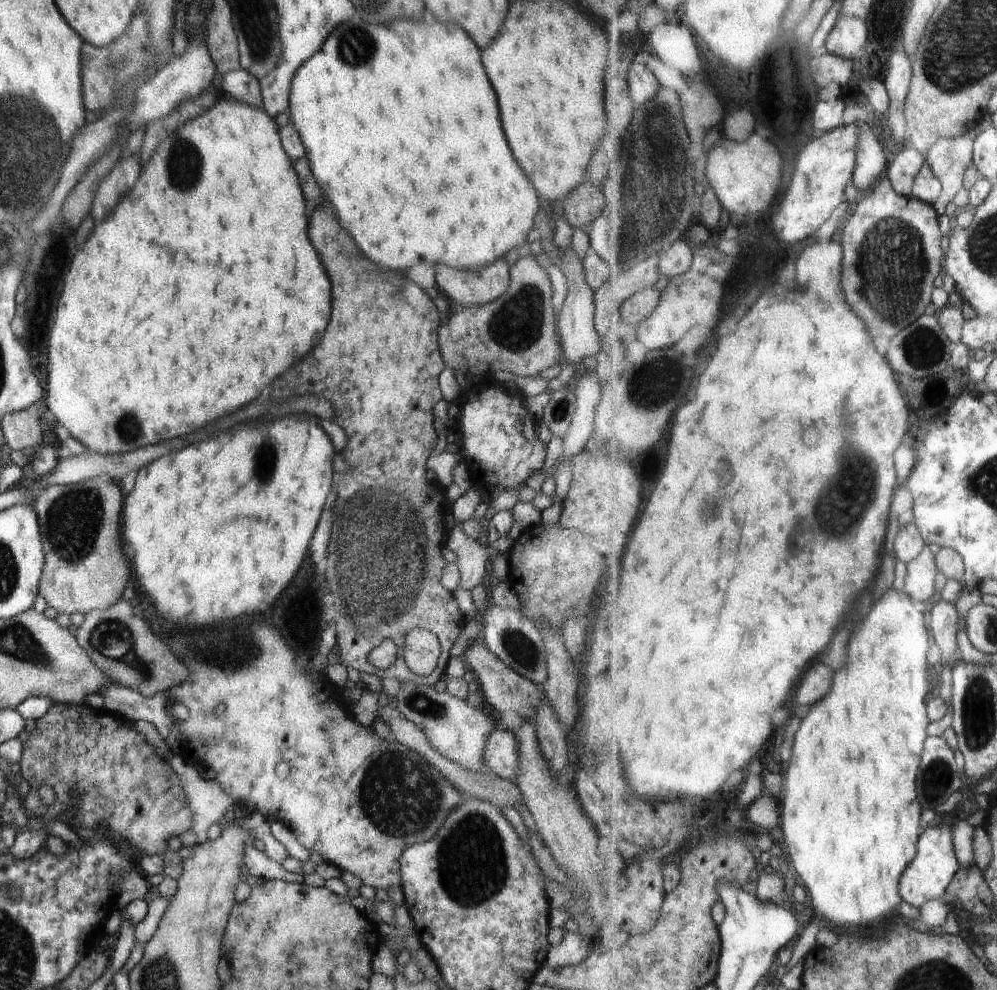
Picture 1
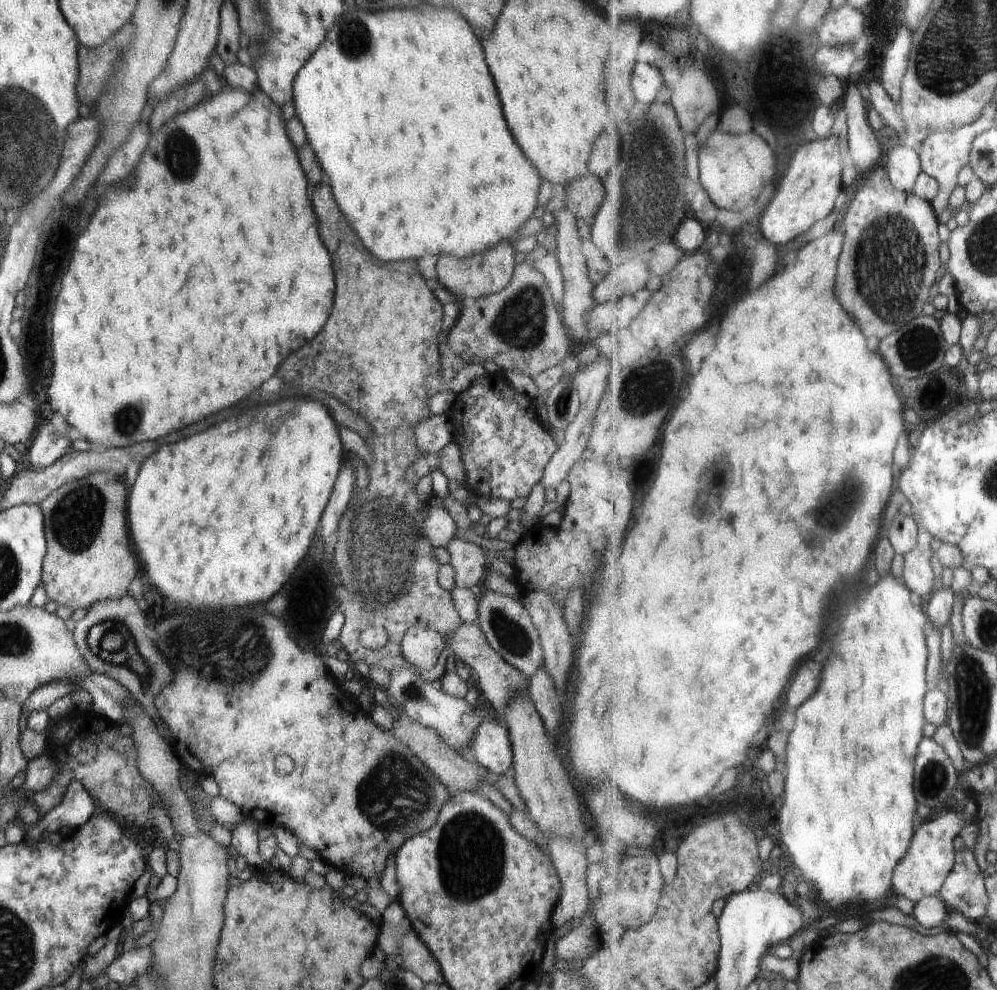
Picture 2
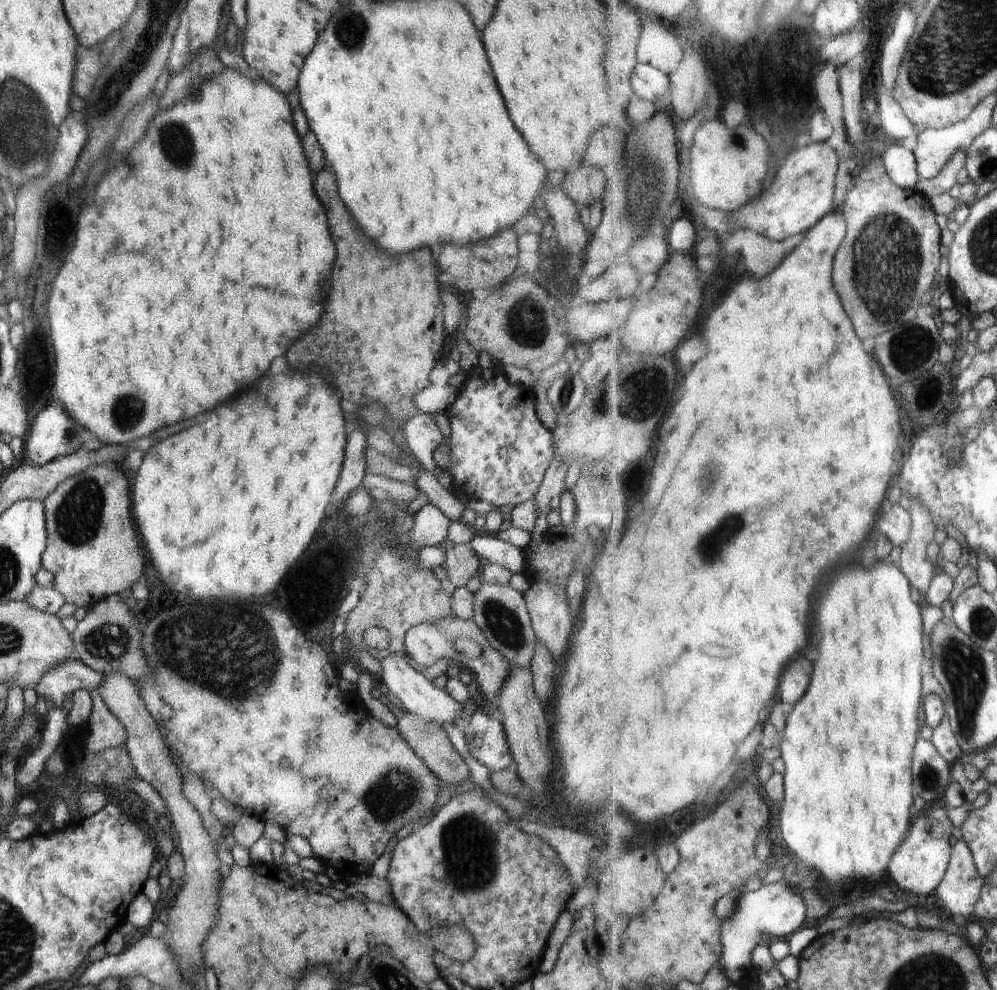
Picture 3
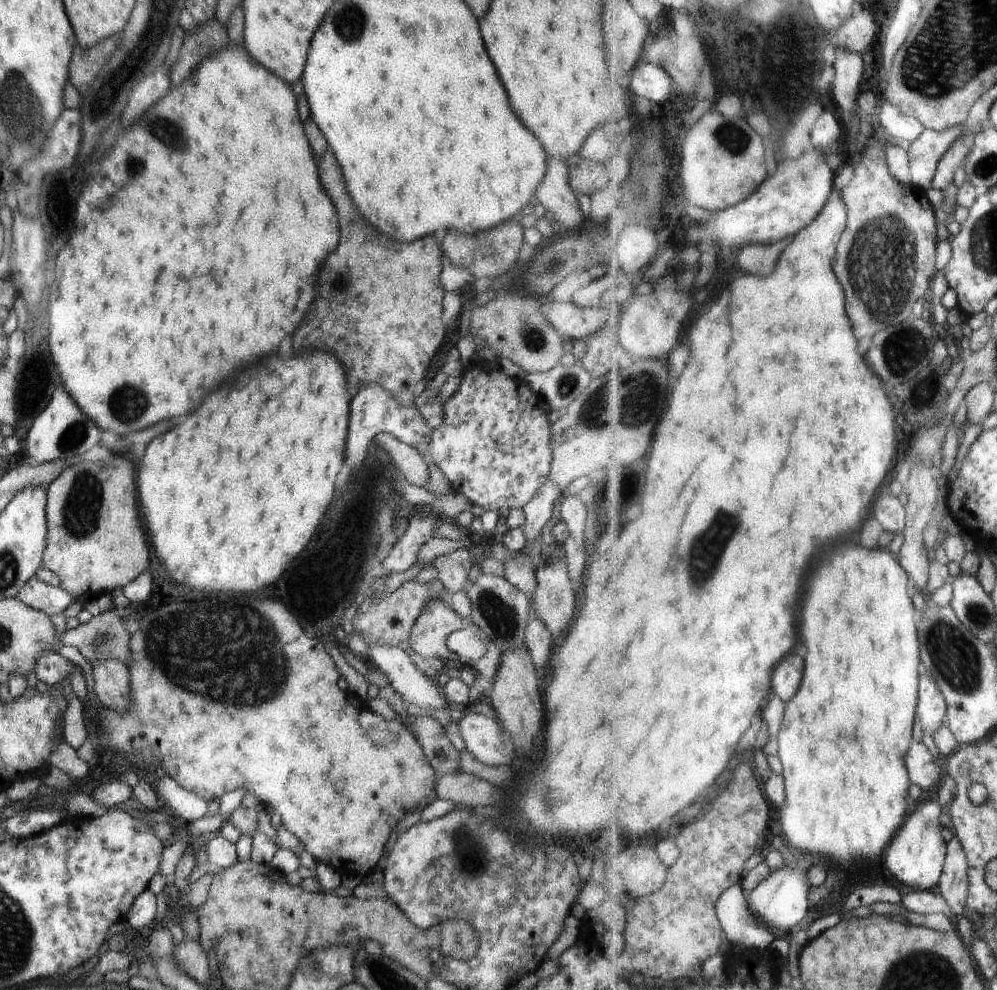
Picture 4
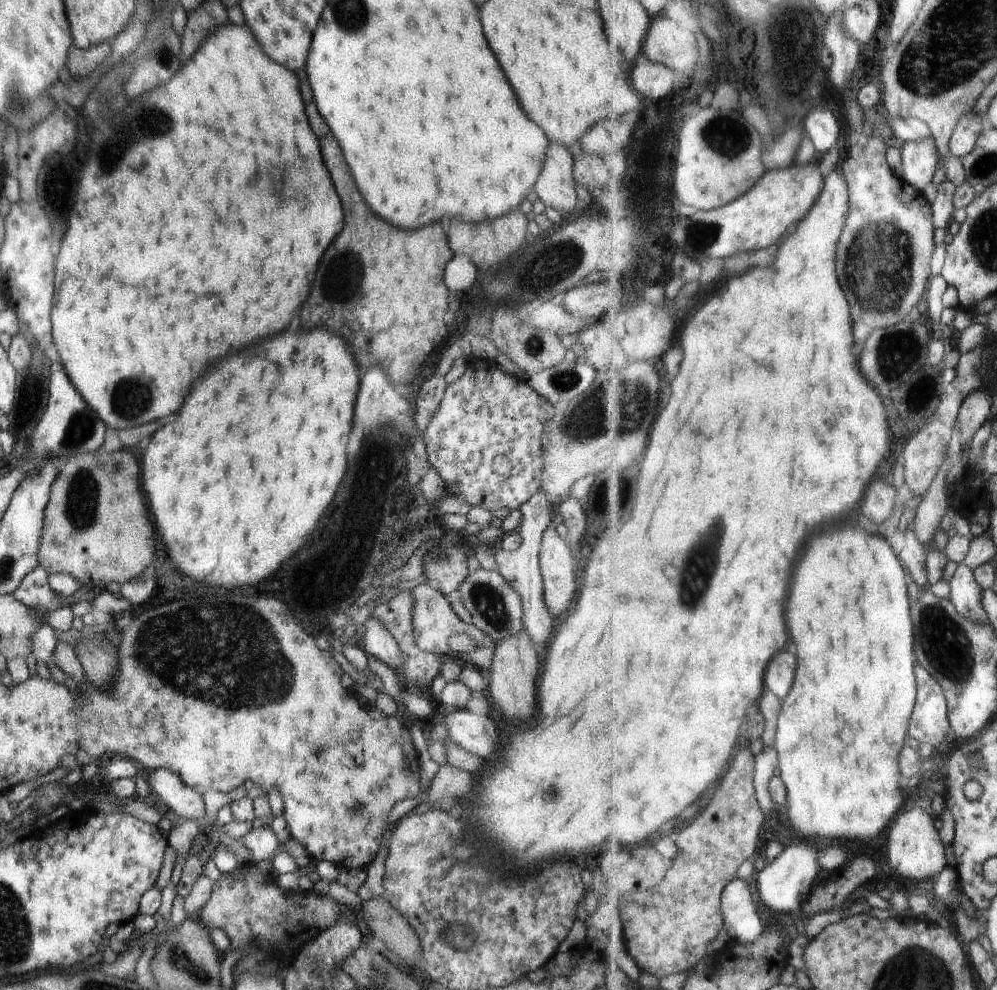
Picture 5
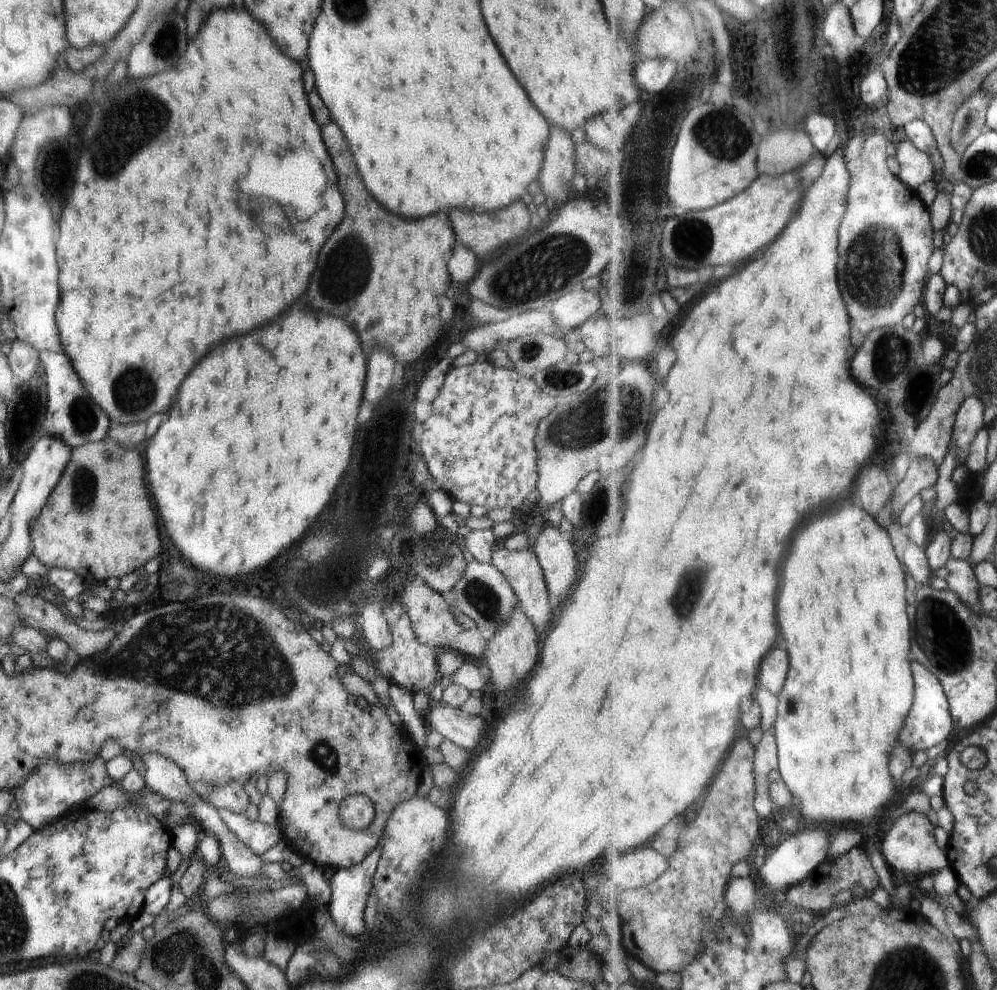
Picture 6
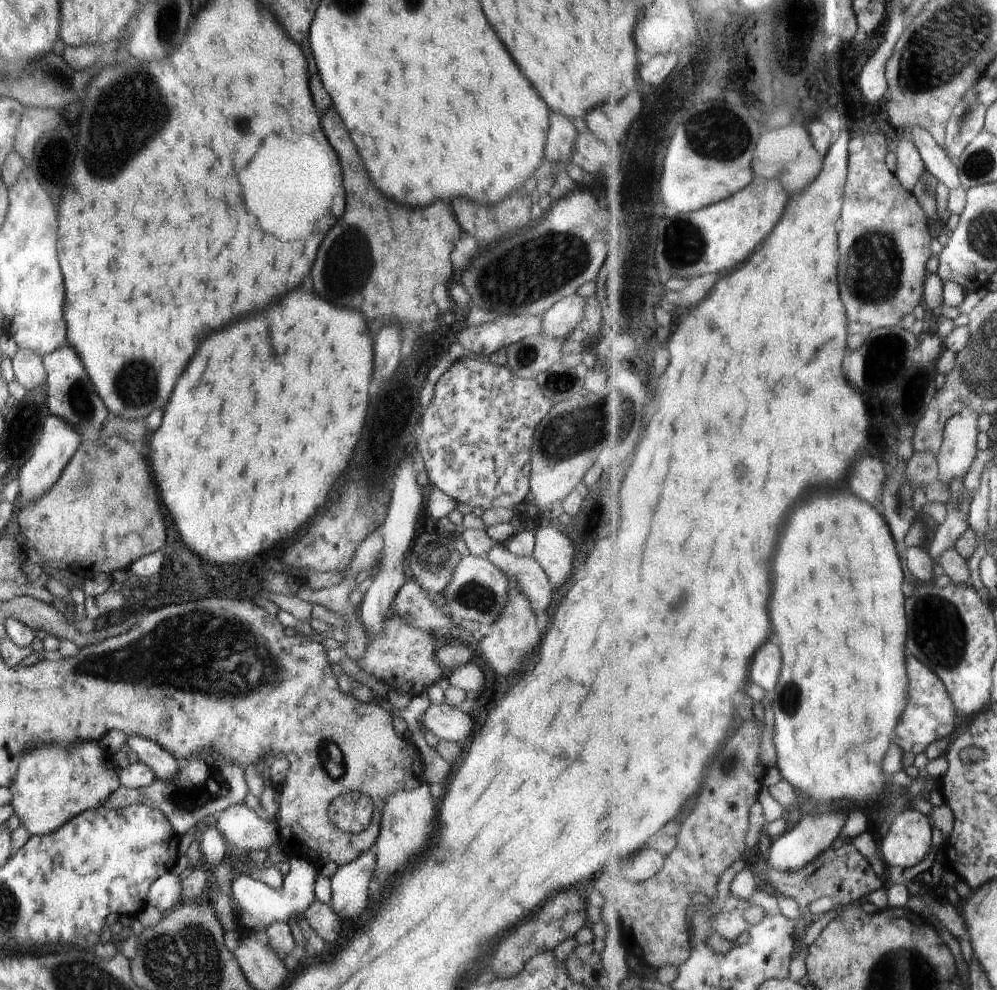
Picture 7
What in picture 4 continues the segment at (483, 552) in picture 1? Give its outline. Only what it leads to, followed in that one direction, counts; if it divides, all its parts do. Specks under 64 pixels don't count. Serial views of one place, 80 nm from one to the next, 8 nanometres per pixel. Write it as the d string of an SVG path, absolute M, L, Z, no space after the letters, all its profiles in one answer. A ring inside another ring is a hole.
M463 548L436 557L432 566L438 570L438 583L442 584L446 593L450 595L469 587L468 573L475 563L475 554L469 548Z

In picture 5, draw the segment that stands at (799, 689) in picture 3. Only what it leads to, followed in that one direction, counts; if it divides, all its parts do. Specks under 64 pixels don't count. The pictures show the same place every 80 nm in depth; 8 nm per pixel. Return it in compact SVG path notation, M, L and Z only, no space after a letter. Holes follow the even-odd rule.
M782 652L767 670L767 688L775 692L782 700L792 692L798 672L798 656L794 652Z

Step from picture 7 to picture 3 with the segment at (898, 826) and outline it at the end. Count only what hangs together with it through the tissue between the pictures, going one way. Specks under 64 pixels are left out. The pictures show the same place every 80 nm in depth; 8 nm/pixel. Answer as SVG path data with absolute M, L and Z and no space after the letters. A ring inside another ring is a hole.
M942 804L915 815L910 838L898 850L889 868L892 878L900 887L914 895L914 898L917 896L921 900L935 898L937 888L944 882L953 857L954 826L956 825L948 808Z

